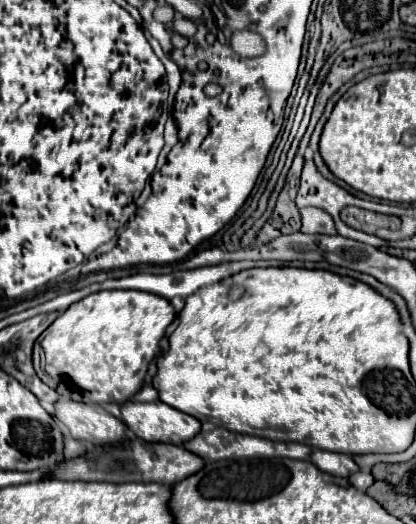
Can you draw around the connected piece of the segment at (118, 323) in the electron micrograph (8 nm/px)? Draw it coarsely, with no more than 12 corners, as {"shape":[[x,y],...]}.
{"shape":[[139,290],[89,294],[37,338],[59,398],[139,392],[175,310]]}

